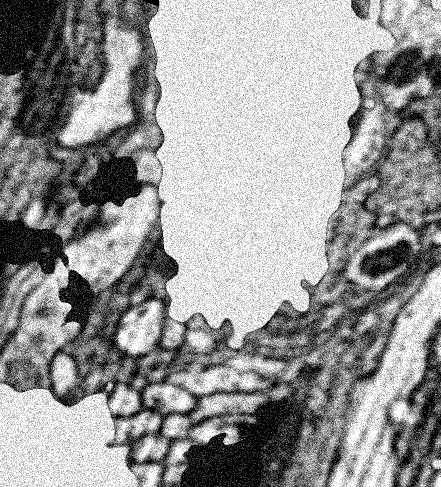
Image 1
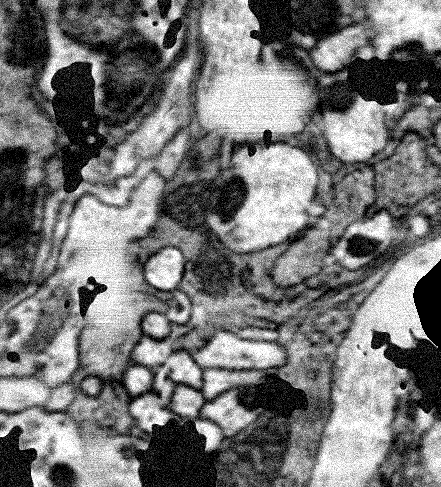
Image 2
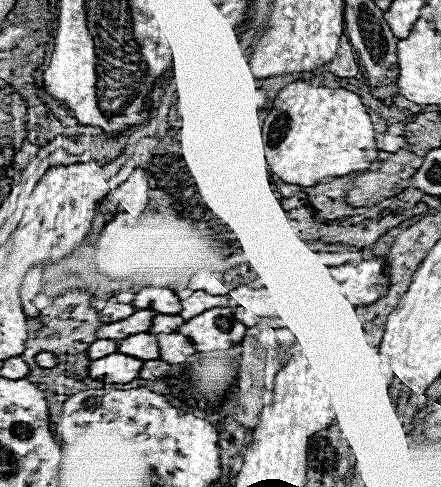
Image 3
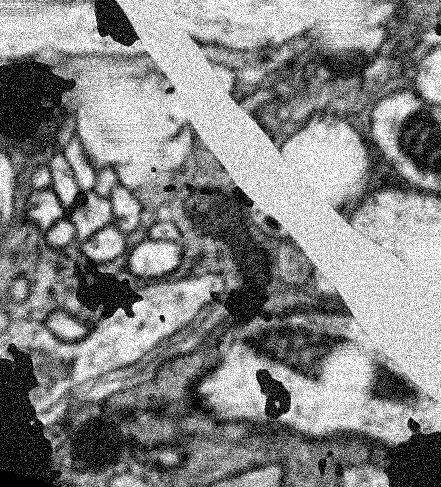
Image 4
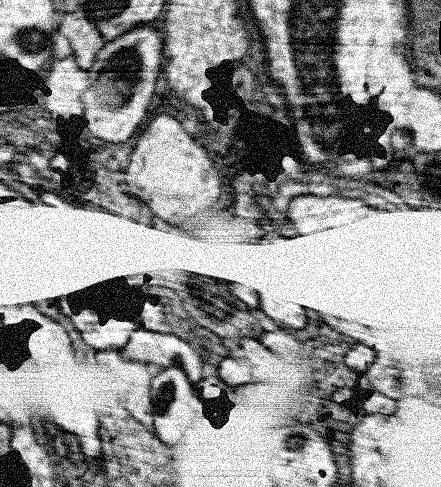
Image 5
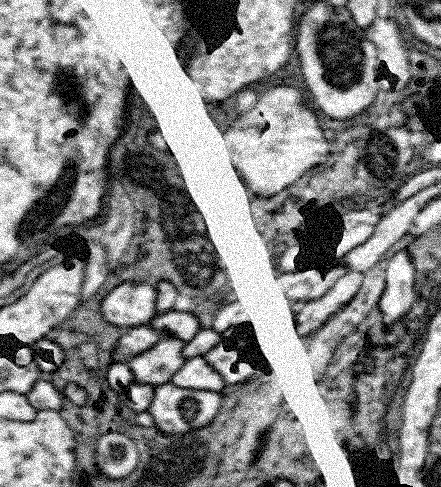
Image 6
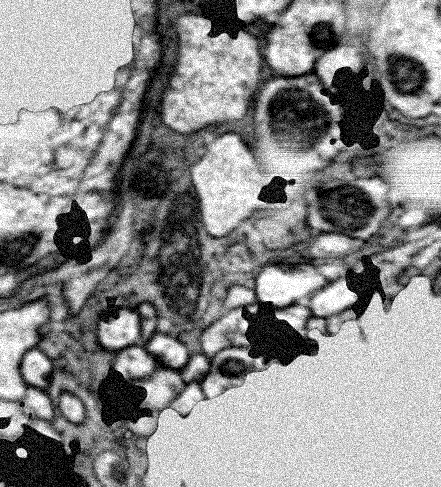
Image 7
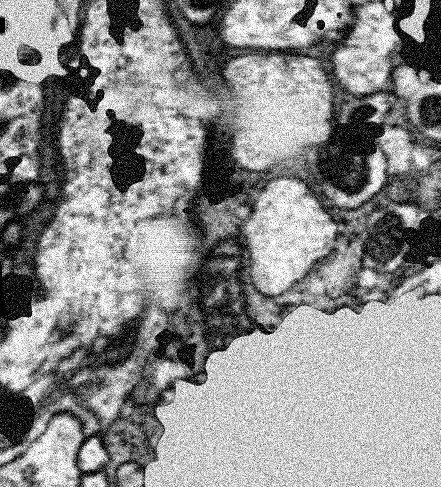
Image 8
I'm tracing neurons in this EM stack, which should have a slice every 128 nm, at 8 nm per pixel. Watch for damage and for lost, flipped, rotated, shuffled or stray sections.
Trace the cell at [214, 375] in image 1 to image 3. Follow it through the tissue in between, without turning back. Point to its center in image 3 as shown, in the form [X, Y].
[356, 285]

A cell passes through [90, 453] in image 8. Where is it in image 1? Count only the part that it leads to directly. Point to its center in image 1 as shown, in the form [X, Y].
[63, 370]

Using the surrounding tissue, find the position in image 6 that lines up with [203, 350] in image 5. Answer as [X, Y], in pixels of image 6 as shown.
[208, 308]

